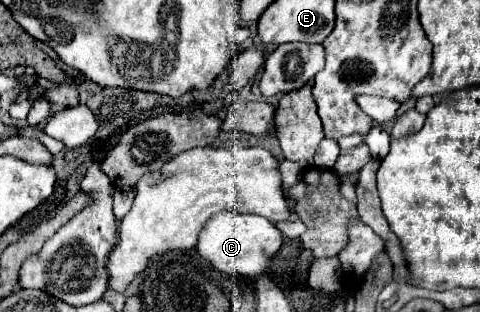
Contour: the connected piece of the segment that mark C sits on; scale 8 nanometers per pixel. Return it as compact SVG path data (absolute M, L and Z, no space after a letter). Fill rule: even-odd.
M227 210L213 216L203 226L203 232L199 234L197 242L197 252L221 272L255 278L269 268L271 258L279 252L281 246L283 246L283 234L277 230L277 226L271 220L255 214L237 214Z

